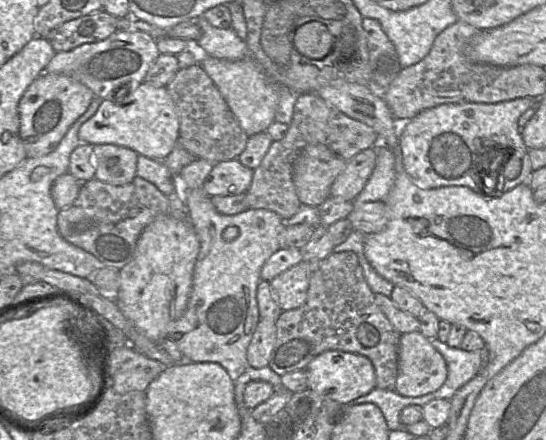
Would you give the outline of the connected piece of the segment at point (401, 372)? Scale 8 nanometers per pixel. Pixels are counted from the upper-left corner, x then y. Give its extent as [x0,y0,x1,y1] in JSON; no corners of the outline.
[395,331,448,397]

